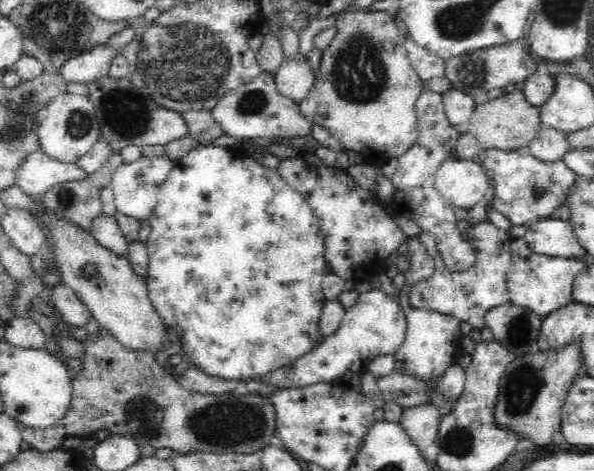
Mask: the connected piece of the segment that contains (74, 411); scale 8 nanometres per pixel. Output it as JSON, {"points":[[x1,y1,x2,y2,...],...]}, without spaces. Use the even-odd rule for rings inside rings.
{"points":[[101,327,98,332,87,333,87,338,81,342,83,348,85,348,85,356,81,358,81,366,83,370,71,380,72,393,69,403,69,408,66,413,62,415,60,419,52,427,45,427,44,429,37,429,30,426,21,428,22,440,29,444,31,449,38,450,39,452,49,452,61,447,64,443,64,439,69,436,95,436,99,430,107,430,109,434,117,435,128,435,129,437,136,440,139,445,153,446,156,449,168,449,175,454,186,455,189,453,196,453,201,451,202,453,239,453,239,454,249,454,249,453,259,453,265,446,275,443,277,441,277,430,276,430,276,410,271,404,271,401,262,396,259,393,249,393,249,394,239,394,237,391,232,391,229,393,223,393,219,395,201,394,193,392,189,389,181,387,175,377,170,376,170,373,165,370,164,364,159,364,155,359,155,355,150,351,138,351,129,349,125,345,122,345,112,334,109,334,107,329]]}

